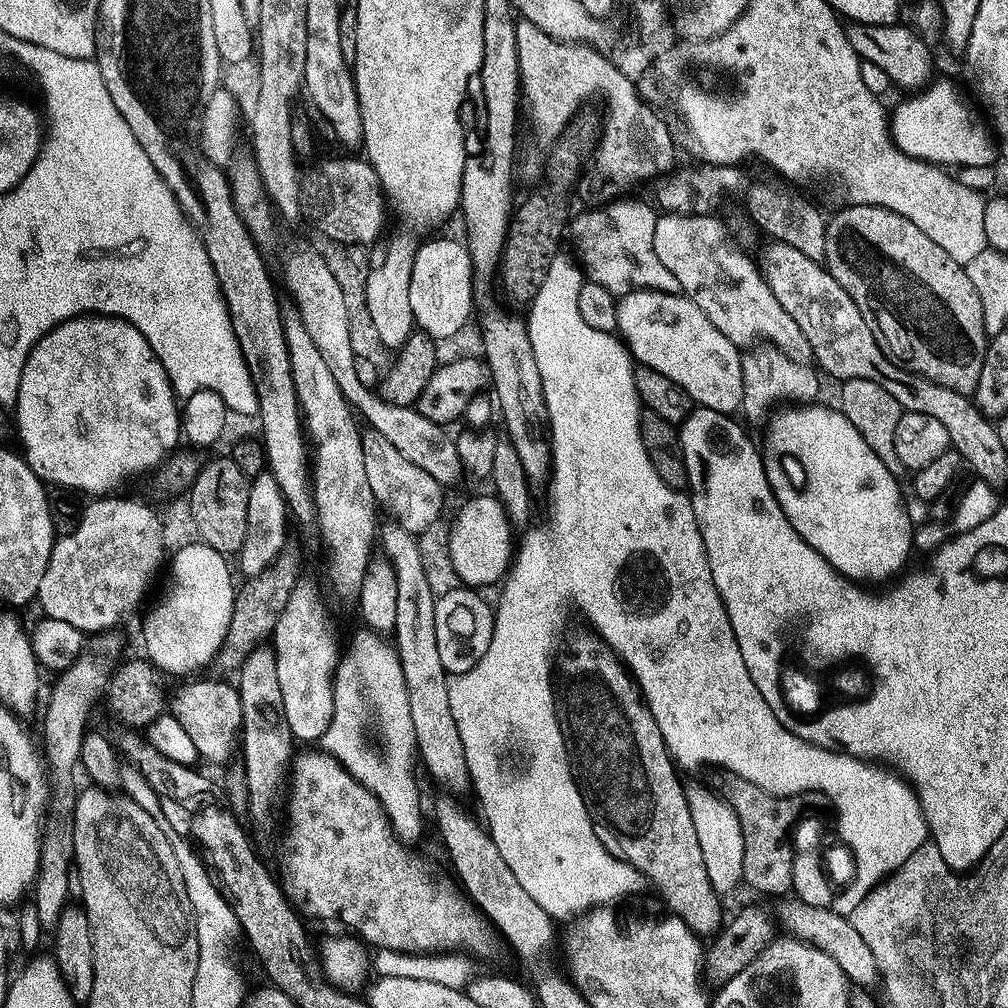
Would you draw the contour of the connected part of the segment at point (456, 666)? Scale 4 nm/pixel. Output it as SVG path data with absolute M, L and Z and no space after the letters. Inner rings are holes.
M467 586L455 587L436 596L434 610L438 658L442 658L442 666L449 674L470 670L478 662L478 658L488 653L494 627L493 609L490 604L488 608L487 602L480 597L483 595Z

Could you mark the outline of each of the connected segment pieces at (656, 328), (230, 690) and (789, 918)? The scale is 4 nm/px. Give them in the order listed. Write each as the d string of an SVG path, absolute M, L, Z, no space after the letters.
M637 288L619 297L616 306L616 332L628 346L632 359L637 365L658 370L670 382L674 382L702 408L715 412L736 414L741 411L742 370L745 361L742 352L730 338L718 330L718 326L706 316L702 309L688 296L675 292L656 292L652 288Z
M198 680L184 685L168 700L168 712L182 725L194 748L198 750L203 761L222 764L232 754L237 753L240 744L242 724L242 704L240 692L233 683L220 680Z
M795 898L788 899L783 901L785 904L780 908L780 916L778 912L778 924L779 927L781 924L788 931L785 933L789 937L802 940L806 944L813 944L818 950L830 954L830 958L834 958L834 962L838 962L838 966L844 971L845 977L853 985L872 986L868 984L873 983L875 985L877 983L878 976L874 954L866 947L866 942L862 942L858 930L854 930L849 917L839 916L837 912L832 911L831 907L819 908L804 904Z

